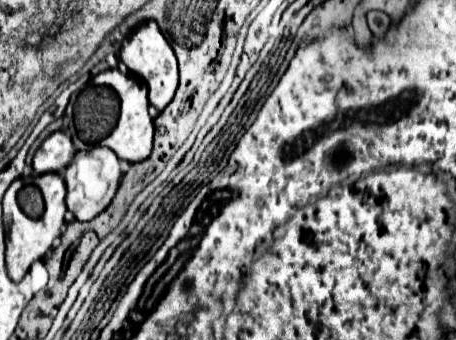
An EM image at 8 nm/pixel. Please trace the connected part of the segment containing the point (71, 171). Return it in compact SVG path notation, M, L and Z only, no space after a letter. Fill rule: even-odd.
M105 146L81 150L73 156L71 164L65 168L63 178L67 184L67 208L69 208L69 212L73 212L73 216L77 220L87 222L87 220L95 218L99 212L103 212L109 206L111 198L115 196L119 180L121 180L119 158L115 156L115 152L111 152L111 148L105 148Z

